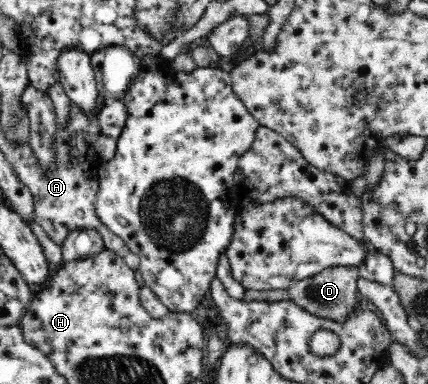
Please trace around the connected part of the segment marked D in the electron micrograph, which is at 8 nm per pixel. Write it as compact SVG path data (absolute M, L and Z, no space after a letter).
M328 266L316 275L292 282L287 289L289 299L316 317L344 323L344 321L356 317L358 309L367 306L358 291L358 281L361 278L359 266Z

